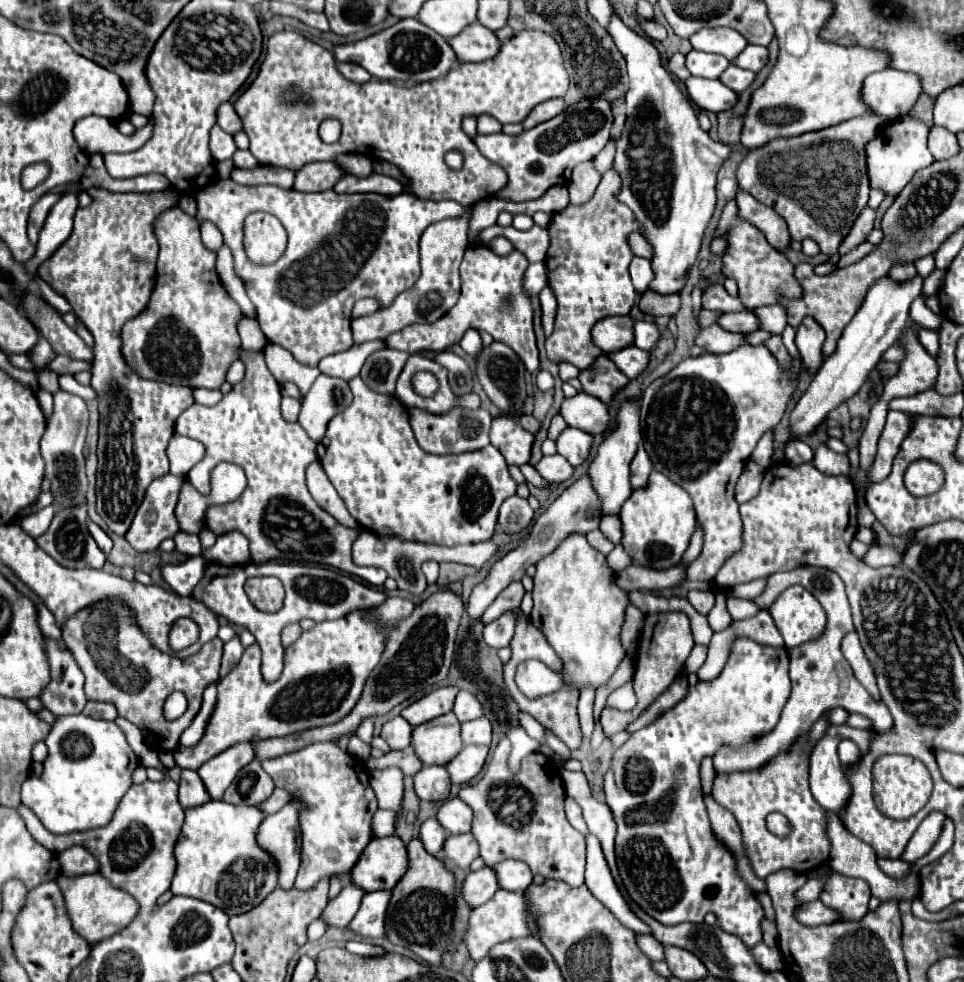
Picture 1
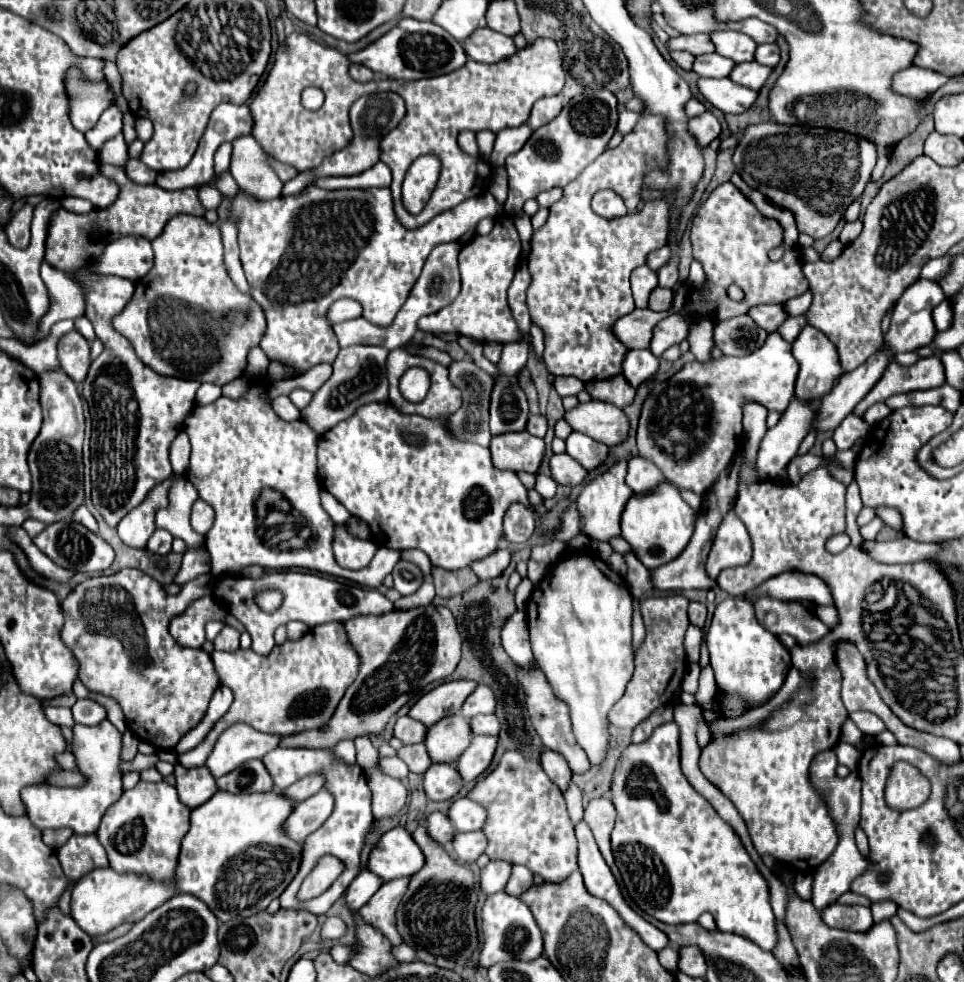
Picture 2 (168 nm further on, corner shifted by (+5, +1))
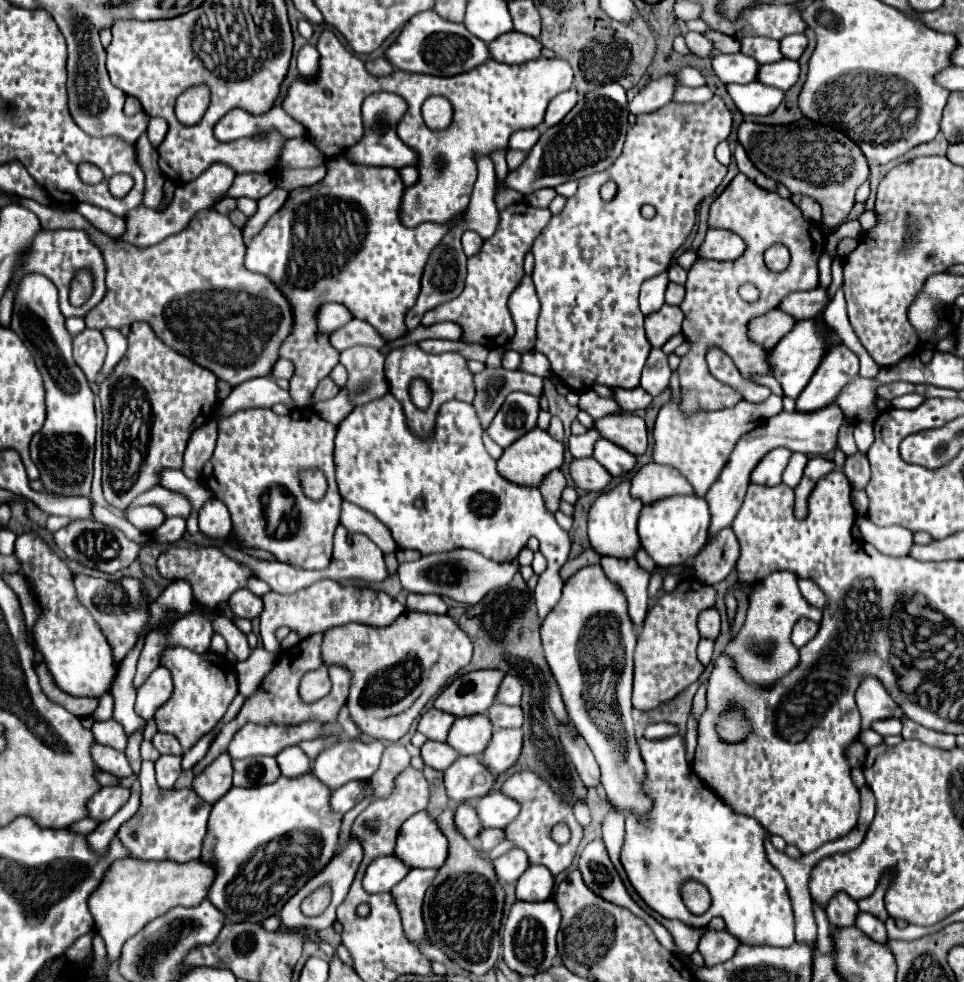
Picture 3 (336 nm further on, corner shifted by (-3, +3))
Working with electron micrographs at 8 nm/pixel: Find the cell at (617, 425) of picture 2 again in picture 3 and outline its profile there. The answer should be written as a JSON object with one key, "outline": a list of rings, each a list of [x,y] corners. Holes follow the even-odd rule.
{"outline":[[[613,414],[595,422],[595,428],[603,434],[603,438],[615,442],[617,446],[629,450],[635,456],[647,452],[649,434],[645,420],[633,414]]]}

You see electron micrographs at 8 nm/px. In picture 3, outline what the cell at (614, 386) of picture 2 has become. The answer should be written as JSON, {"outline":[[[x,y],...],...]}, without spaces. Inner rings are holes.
{"outline":[[[639,386],[633,390],[623,390],[615,388],[615,402],[625,410],[625,412],[635,412],[635,410],[645,410],[651,404],[651,396]]]}

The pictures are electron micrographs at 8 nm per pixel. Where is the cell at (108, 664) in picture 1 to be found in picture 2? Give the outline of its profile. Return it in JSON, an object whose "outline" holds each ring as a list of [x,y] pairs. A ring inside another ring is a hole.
{"outline":[[[125,568],[125,570],[117,572],[117,574],[111,574],[111,576],[97,576],[97,578],[89,578],[89,580],[85,580],[85,582],[77,584],[77,586],[69,592],[69,596],[63,600],[63,604],[61,604],[63,614],[65,614],[65,624],[63,624],[63,628],[61,628],[61,640],[63,640],[69,648],[73,648],[73,654],[75,654],[79,666],[81,666],[79,678],[81,678],[83,686],[85,686],[87,690],[91,690],[91,692],[97,692],[97,694],[103,694],[103,696],[113,698],[113,700],[121,706],[129,730],[131,730],[141,742],[149,742],[149,744],[153,744],[153,746],[159,748],[159,750],[173,750],[173,746],[179,742],[179,738],[181,738],[187,730],[191,730],[191,728],[203,718],[203,714],[205,714],[205,710],[207,710],[207,704],[209,704],[209,700],[211,700],[211,694],[213,694],[213,690],[215,690],[217,684],[219,684],[219,676],[217,676],[217,672],[215,672],[215,668],[213,668],[211,654],[205,652],[203,648],[201,648],[201,650],[185,650],[183,646],[177,646],[177,642],[173,642],[173,638],[171,638],[171,634],[169,634],[169,630],[167,630],[169,618],[173,618],[175,614],[181,614],[181,610],[185,610],[185,606],[187,606],[189,602],[193,602],[193,600],[197,600],[197,598],[201,598],[201,596],[205,596],[205,594],[209,592],[207,584],[211,584],[211,576],[197,576],[195,580],[183,584],[183,588],[181,588],[181,592],[179,592],[177,596],[169,596],[169,594],[165,594],[165,592],[161,590],[159,582],[153,580],[151,576],[147,576],[145,572],[133,570],[133,568]],[[161,648],[165,650],[165,656],[163,656],[163,658],[159,656],[159,650],[161,650]]]}

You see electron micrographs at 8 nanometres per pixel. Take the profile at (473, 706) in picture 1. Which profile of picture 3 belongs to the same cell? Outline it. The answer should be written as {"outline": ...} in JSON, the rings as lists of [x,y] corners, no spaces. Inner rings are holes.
{"outline":[[[505,676],[501,688],[499,688],[499,694],[497,694],[497,702],[501,704],[509,704],[509,706],[515,706],[521,702],[521,682],[515,678],[515,676]]]}

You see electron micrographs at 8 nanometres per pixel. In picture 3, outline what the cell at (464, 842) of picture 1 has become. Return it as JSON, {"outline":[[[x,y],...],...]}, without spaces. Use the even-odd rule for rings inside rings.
{"outline":[[[485,828],[479,834],[479,842],[481,842],[481,852],[491,852],[501,840],[505,840],[505,832],[497,830],[497,828]]]}

